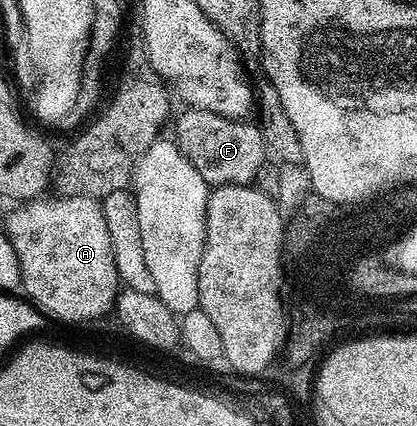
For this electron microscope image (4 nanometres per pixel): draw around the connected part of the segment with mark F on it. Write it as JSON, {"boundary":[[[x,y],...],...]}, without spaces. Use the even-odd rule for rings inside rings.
{"boundary":[[[183,108],[183,113],[172,121],[174,134],[172,140],[182,154],[200,171],[200,175],[206,180],[207,186],[217,187],[220,185],[248,185],[257,179],[257,172],[265,160],[265,141],[262,138],[262,130],[253,120],[225,117],[219,113],[213,113],[207,109]]]}

